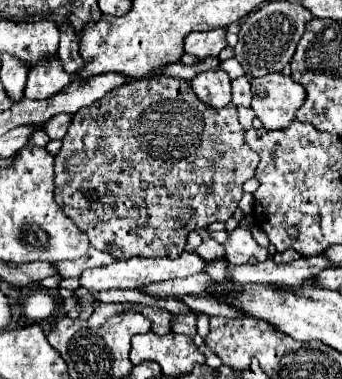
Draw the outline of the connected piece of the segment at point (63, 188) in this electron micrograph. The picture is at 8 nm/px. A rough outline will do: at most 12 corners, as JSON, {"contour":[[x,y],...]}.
{"contour":[[124,83],[74,113],[56,203],[118,259],[178,257],[254,177],[234,105]]}

